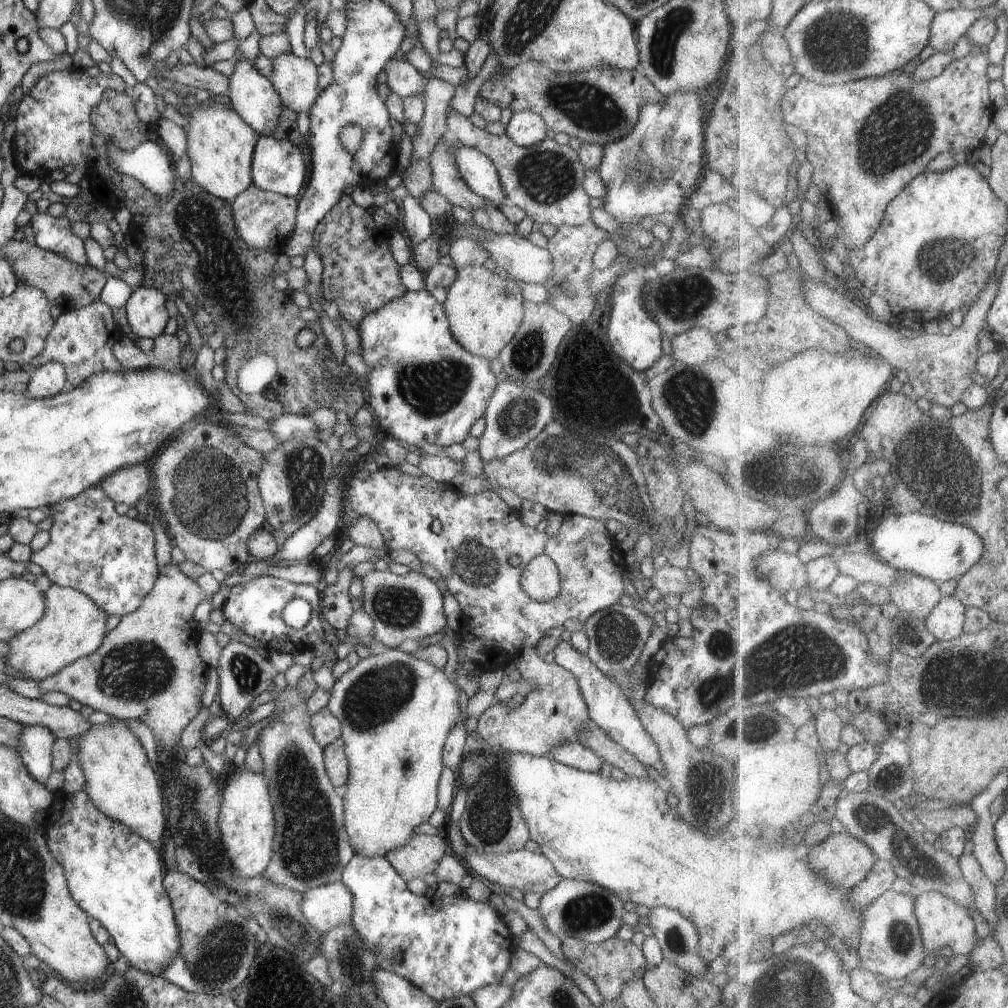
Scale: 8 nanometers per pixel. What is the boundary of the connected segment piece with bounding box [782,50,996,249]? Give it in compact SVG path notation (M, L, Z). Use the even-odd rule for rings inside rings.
M987 51L981 52L977 56L967 56L963 59L956 59L947 69L942 76L933 78L926 82L921 83L917 81L911 74L901 73L892 74L877 78L877 79L862 79L859 81L844 83L843 85L823 85L814 81L802 82L798 88L792 88L790 92L787 92L782 102L785 108L786 120L790 120L792 124L800 126L808 134L808 160L812 161L815 166L815 184L818 185L824 196L827 196L832 203L835 215L838 218L838 224L841 228L839 235L832 239L825 239L827 245L828 241L833 241L837 238L838 241L844 243L849 249L861 249L864 248L871 240L876 236L876 233L880 230L885 216L887 215L888 207L891 202L904 192L905 188L910 186L910 183L918 176L926 173L929 169L930 162L934 158L938 158L942 152L965 152L972 151L973 149L980 149L986 142L986 132L988 128L992 126L992 120L994 120L994 100L990 96L990 80L989 68L991 66L990 58L987 55Z

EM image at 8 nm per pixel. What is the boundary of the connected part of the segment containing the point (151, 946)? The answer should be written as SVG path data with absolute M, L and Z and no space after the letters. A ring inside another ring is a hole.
M85 789L72 794L63 790L54 792L54 802L45 811L43 830L52 856L63 868L67 887L76 904L89 919L104 925L128 964L162 977L166 964L174 955L180 955L180 940L173 908L163 885L165 868L160 850L129 826L106 816L90 800Z

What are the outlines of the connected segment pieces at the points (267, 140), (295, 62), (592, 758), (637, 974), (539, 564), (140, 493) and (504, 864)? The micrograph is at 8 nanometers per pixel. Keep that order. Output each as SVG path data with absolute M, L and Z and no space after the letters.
M272 135L259 137L254 147L251 160L251 182L259 189L278 193L287 197L295 197L306 184L306 162L302 152L289 139L276 139Z
M284 53L272 59L272 72L267 76L286 108L308 112L322 92L318 90L316 65L307 57Z
M563 741L551 750L549 756L569 767L591 773L600 773L605 763L593 750L577 742Z
M617 936L598 944L585 943L576 939L564 940L561 949L576 970L590 977L605 1001L617 1000L623 984L630 979L642 978L647 968L642 949L632 941L624 941Z
M545 554L534 557L524 567L520 586L531 599L547 603L561 593L561 580L556 563Z
M138 463L112 472L99 485L115 503L134 506L150 490L151 477L149 470Z
M467 846L466 858L463 859L466 866L474 876L485 878L491 883L498 883L504 889L518 888L524 894L536 892L540 896L552 890L563 879L554 868L554 865L539 852L531 852L520 849L508 854L486 853Z

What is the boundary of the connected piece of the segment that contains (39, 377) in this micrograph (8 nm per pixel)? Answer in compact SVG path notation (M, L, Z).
M49 362L40 365L37 369L31 370L30 375L29 385L24 392L27 397L32 397L33 399L47 399L67 388L65 368L59 362Z

